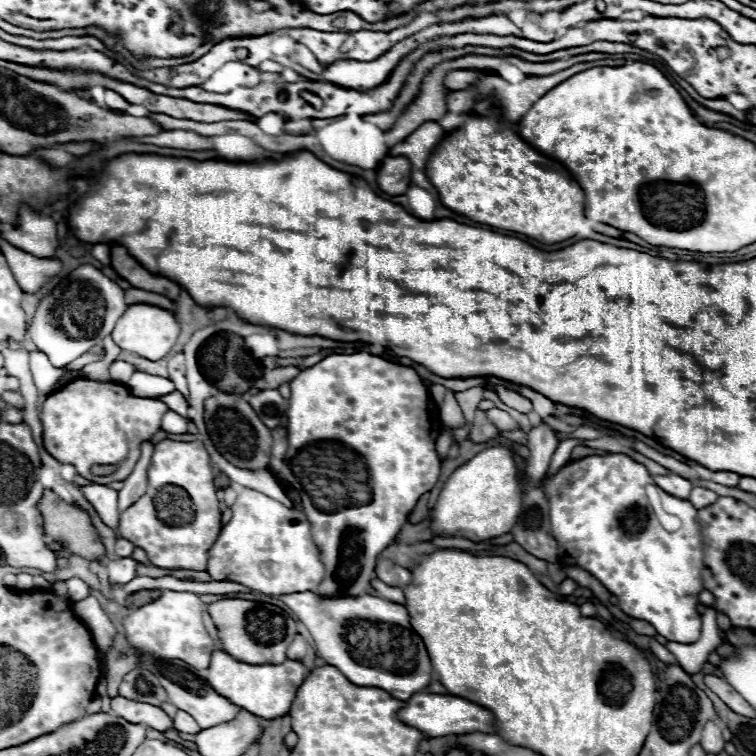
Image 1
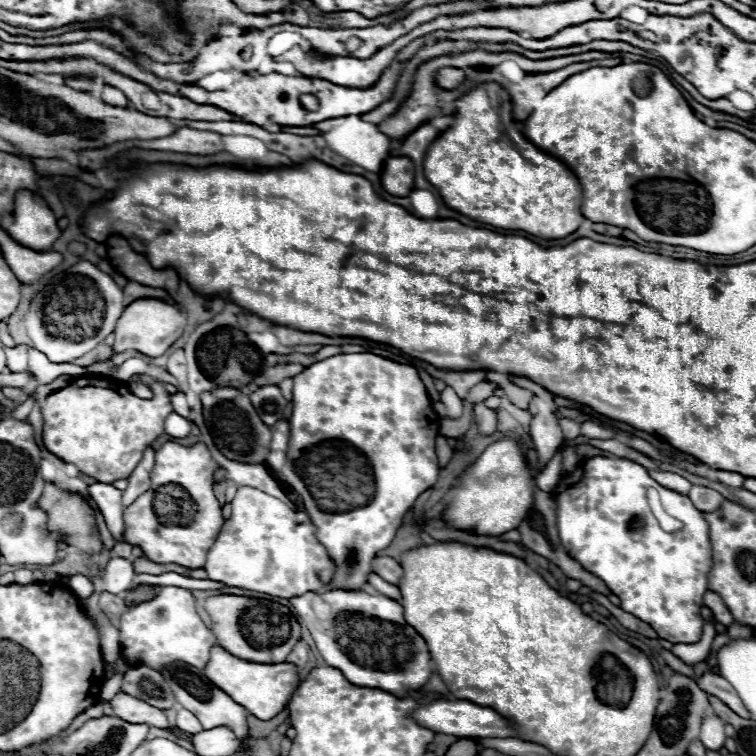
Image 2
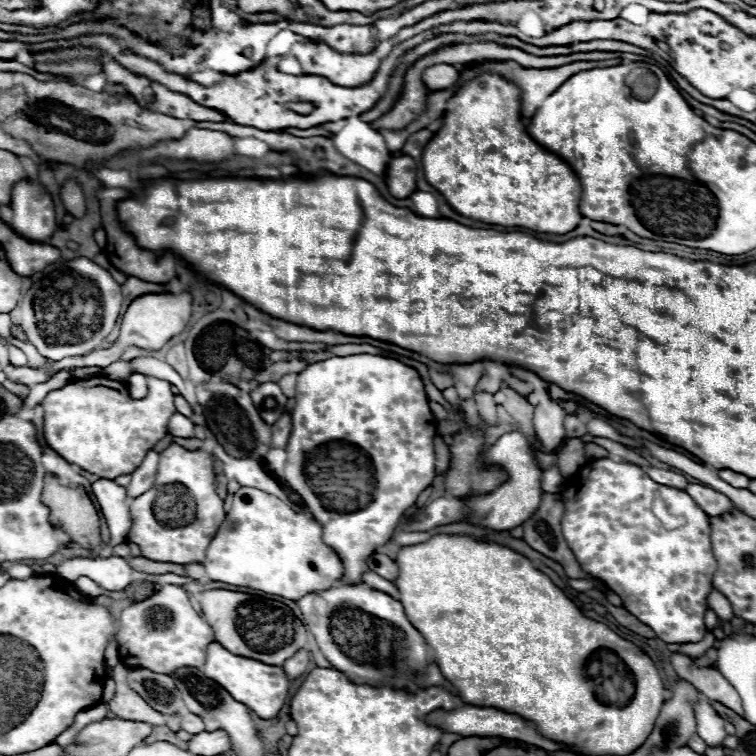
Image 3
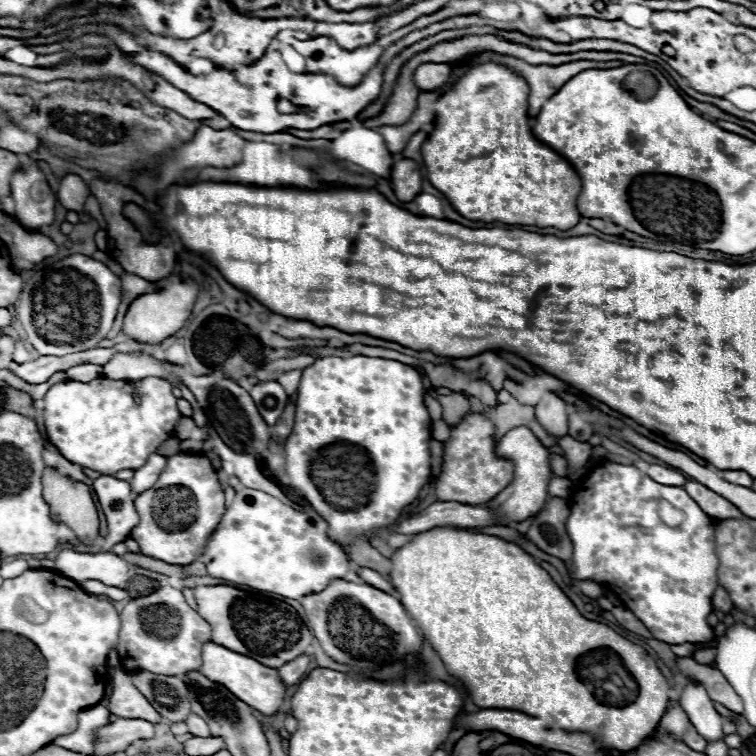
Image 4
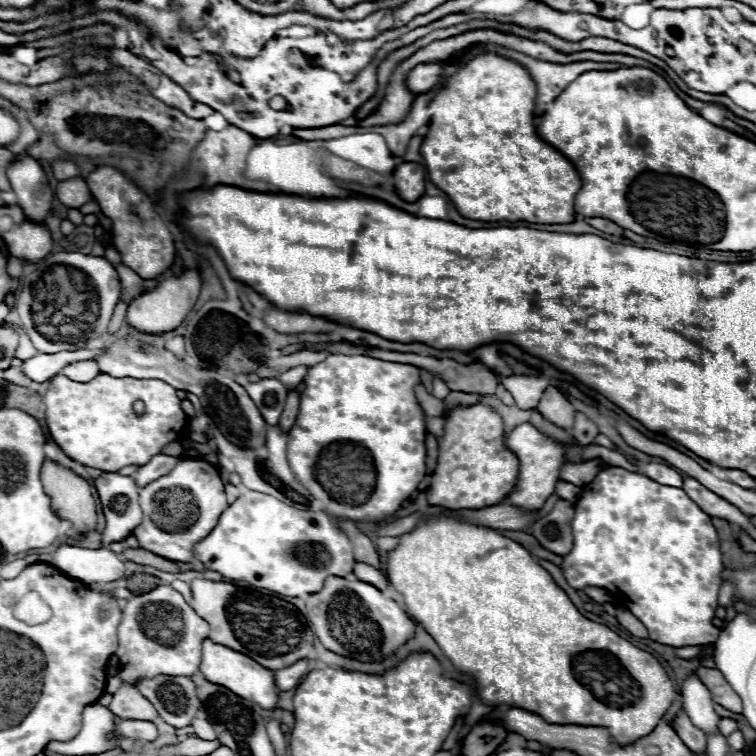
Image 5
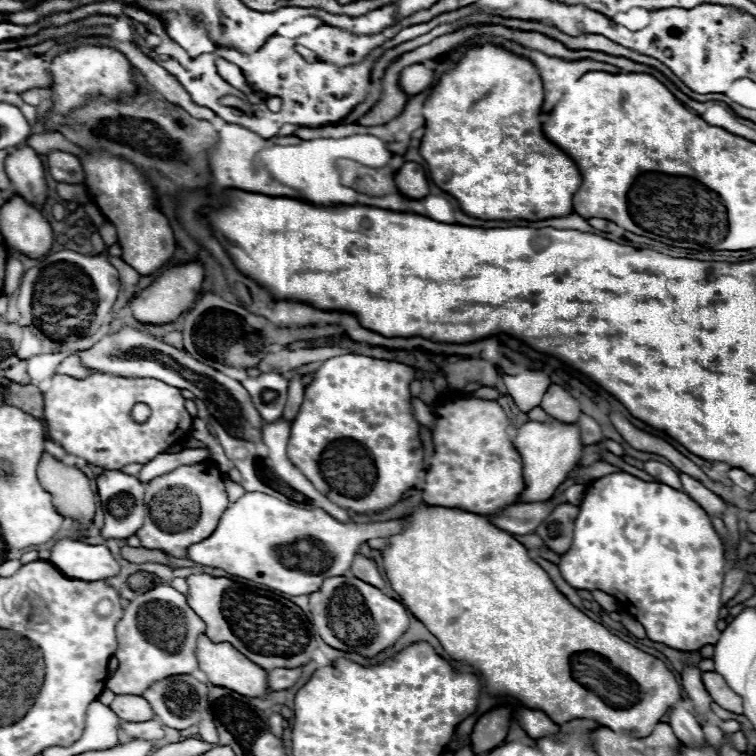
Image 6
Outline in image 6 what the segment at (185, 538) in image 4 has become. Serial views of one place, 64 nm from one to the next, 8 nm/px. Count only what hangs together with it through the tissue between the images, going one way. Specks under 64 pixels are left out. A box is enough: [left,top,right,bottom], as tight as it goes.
[136,462,230,558]

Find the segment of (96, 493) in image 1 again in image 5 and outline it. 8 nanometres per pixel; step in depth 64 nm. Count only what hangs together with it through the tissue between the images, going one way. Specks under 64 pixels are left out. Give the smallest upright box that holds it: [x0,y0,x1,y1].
[94,472,142,546]

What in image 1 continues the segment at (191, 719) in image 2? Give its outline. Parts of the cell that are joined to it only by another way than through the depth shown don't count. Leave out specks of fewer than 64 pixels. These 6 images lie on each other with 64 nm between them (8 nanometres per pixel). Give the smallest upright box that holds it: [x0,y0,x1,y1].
[174,710,200,734]

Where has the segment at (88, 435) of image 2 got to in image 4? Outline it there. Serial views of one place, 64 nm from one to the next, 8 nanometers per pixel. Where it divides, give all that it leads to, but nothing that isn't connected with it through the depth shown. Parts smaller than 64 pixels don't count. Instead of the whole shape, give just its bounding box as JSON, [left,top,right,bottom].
[44,378,180,474]

